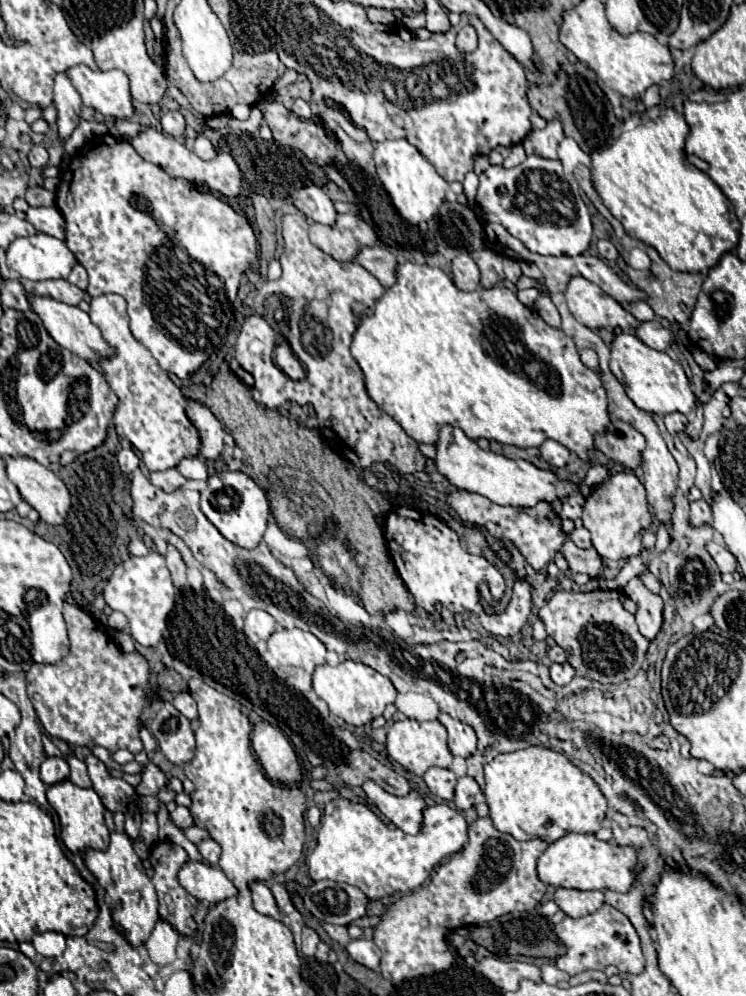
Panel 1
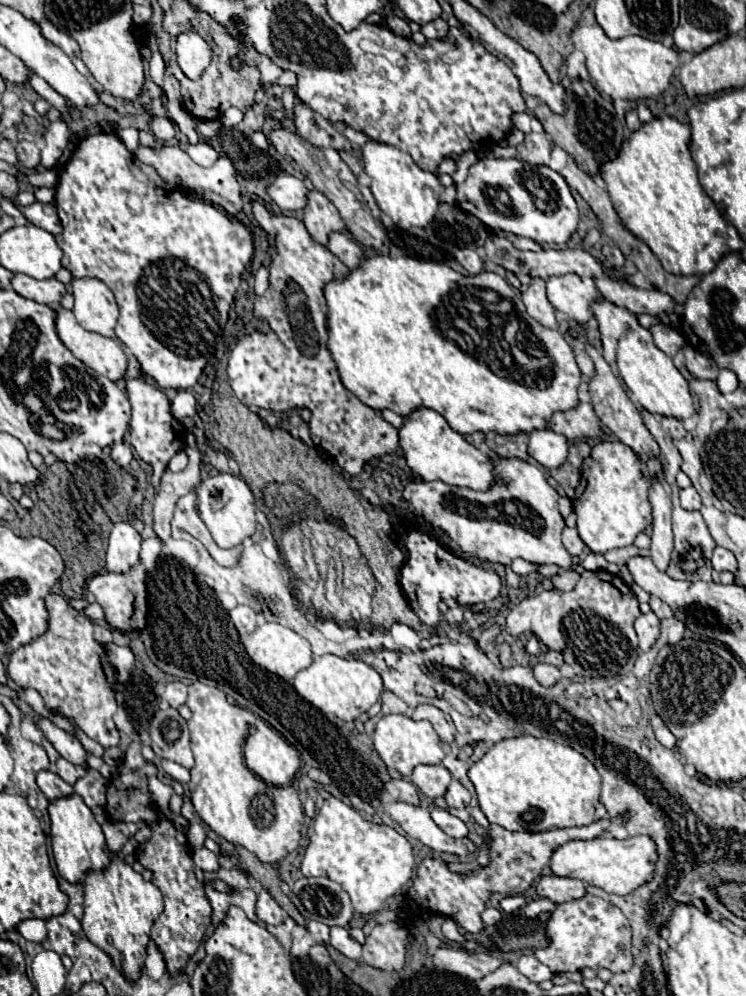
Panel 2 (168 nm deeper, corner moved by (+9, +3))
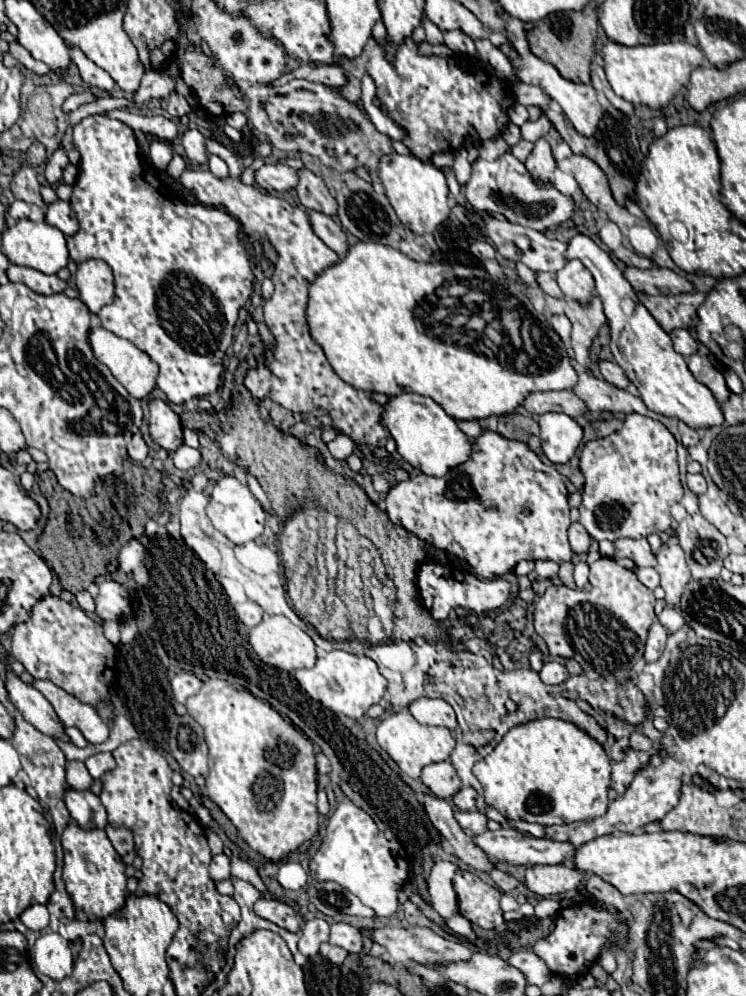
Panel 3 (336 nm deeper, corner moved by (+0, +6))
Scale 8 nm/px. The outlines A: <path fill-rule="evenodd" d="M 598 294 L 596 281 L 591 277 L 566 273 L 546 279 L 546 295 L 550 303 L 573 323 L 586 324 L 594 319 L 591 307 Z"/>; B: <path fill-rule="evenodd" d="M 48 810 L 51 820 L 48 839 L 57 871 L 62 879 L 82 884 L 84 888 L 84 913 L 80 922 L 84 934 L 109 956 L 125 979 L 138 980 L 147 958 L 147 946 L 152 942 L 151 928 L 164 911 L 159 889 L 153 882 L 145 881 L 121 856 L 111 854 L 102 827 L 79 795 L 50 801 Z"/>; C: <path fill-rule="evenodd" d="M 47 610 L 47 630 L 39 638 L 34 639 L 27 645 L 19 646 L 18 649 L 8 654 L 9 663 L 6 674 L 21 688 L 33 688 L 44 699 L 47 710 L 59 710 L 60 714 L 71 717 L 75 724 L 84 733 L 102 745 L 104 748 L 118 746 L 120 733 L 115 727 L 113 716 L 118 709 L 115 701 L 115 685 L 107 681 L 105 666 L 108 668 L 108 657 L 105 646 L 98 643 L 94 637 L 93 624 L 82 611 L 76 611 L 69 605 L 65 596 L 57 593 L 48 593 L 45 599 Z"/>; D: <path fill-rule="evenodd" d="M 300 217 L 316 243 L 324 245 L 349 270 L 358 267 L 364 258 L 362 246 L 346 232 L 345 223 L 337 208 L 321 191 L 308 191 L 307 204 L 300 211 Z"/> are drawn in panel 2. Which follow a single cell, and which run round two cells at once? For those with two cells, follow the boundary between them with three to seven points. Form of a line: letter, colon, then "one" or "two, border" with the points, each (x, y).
A: one
B: two, border (113, 855), (107, 868), (103, 870), (91, 869), (86, 874), (82, 883)
C: one
D: two, border (345, 232), (332, 231), (326, 237), (326, 242), (323, 244)

